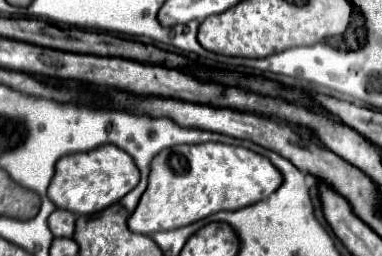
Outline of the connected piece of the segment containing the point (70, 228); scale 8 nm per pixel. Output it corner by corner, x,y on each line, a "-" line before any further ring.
56,209
50,217
48,217
48,225
54,237
72,237
74,233
74,223
76,223
76,215
64,209

